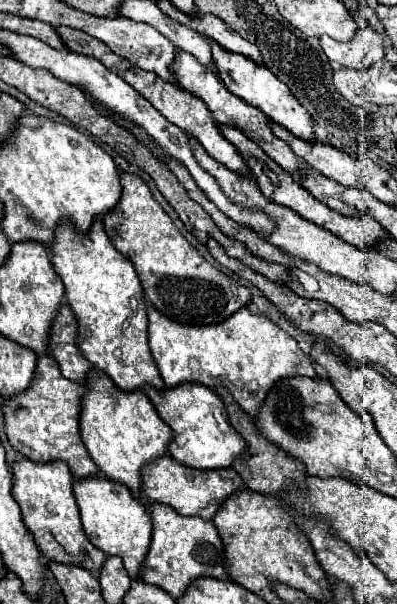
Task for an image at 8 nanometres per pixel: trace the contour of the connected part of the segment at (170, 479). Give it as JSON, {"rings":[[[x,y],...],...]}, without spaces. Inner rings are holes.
{"rings":[[[170,456],[158,458],[142,470],[142,494],[154,502],[166,504],[174,508],[182,516],[200,516],[204,520],[212,520],[220,506],[236,492],[242,492],[246,486],[236,470],[194,470]]]}

